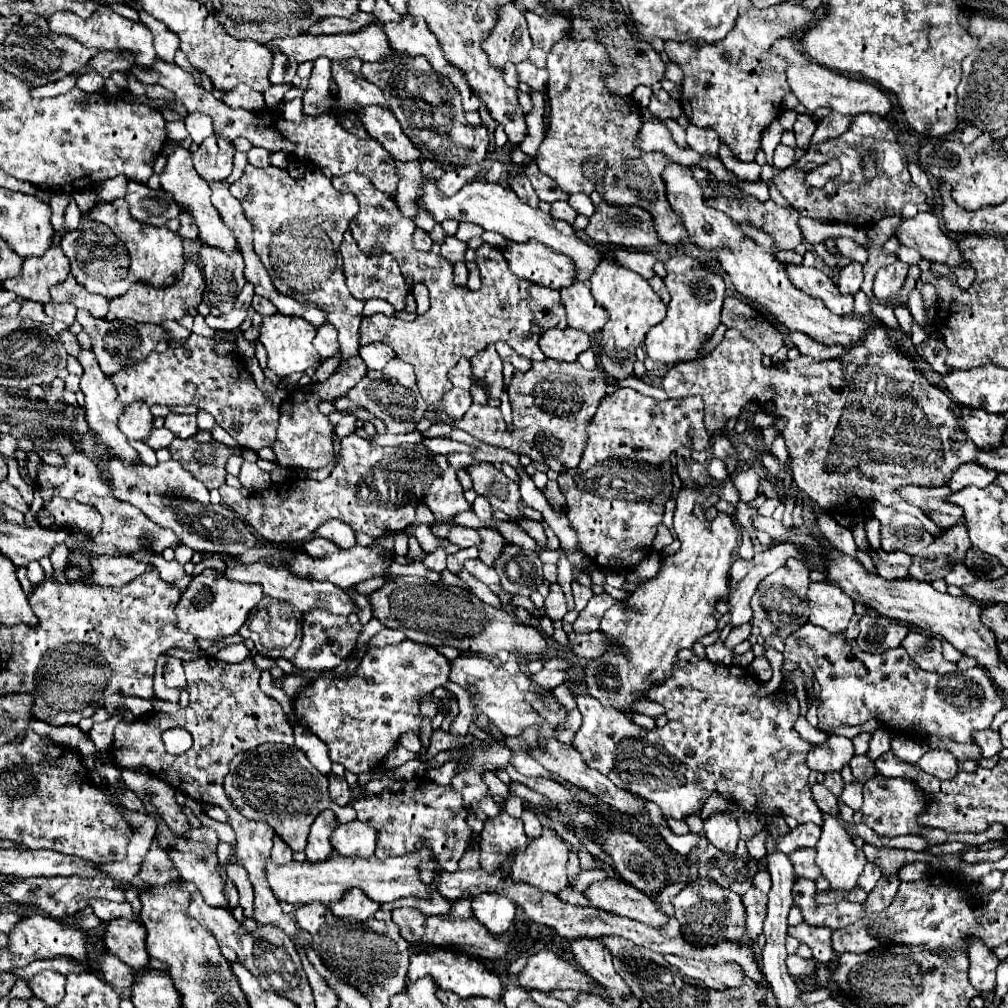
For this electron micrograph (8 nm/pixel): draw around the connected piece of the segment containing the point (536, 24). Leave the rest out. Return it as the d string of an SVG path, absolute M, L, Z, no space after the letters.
M525 12L525 18L529 22L529 32L533 40L529 62L535 64L537 68L543 68L551 46L565 36L565 30L569 28L569 20L565 20L563 16L553 16L547 20L547 18L539 18L533 12Z

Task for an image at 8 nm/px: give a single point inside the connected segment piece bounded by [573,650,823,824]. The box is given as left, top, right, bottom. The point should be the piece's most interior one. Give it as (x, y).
(722, 736)

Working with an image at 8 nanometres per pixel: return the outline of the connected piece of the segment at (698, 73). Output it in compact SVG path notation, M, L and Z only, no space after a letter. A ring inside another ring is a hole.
M785 2L767 10L741 10L735 28L717 44L705 44L703 40L665 42L665 54L685 74L679 102L689 122L713 128L737 158L751 162L761 148L761 132L781 116L783 96L791 92L785 76L787 62L775 58L771 46L779 38L803 34L815 18L809 8ZM693 54L697 62L691 62Z

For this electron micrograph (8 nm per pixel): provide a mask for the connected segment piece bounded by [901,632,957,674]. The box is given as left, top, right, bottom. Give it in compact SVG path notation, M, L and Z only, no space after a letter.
M909 632L907 638L901 642L901 646L907 650L907 654L929 672L939 674L951 674L957 670L955 662L949 662L941 654L941 638L935 634L923 634L923 632Z

